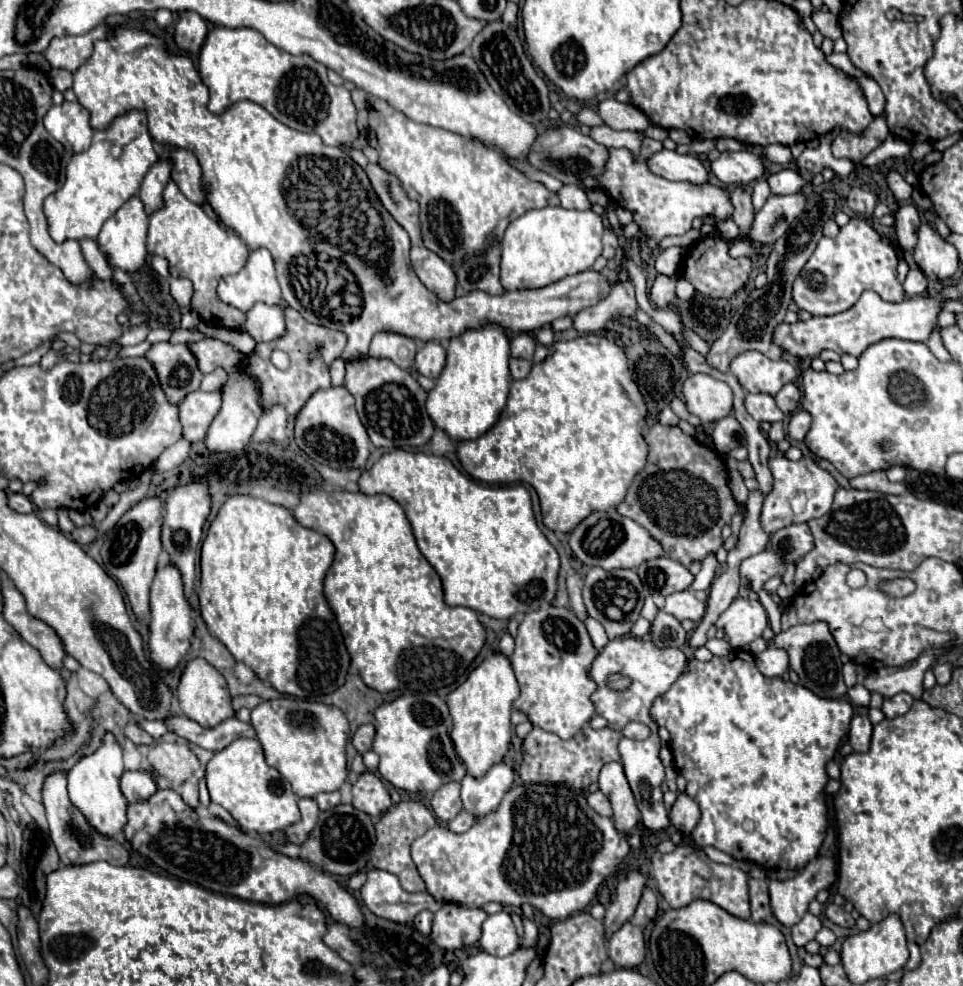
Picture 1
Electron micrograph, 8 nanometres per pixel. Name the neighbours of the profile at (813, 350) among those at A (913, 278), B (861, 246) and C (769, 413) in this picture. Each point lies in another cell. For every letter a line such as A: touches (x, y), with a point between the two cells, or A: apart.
A: touches (916, 295)
B: touches (858, 300)
C: apart

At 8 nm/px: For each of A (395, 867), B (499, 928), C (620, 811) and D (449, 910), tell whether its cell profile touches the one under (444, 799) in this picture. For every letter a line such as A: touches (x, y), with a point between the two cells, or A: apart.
A: touches (432, 810)
B: apart
C: apart
D: apart

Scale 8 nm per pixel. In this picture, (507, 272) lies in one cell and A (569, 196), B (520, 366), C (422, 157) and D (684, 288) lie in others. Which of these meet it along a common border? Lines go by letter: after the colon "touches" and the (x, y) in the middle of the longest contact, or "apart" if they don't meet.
A: touches (574, 208)
B: apart
C: touches (524, 213)
D: apart

